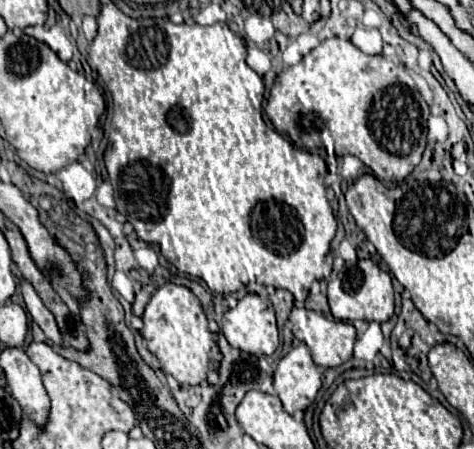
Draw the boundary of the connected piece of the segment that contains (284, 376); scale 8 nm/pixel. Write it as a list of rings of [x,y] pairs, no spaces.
[[[305,343],[293,347],[279,361],[273,375],[273,385],[283,409],[291,415],[299,409],[307,409],[315,401],[315,395],[321,387],[321,373],[313,363]]]

